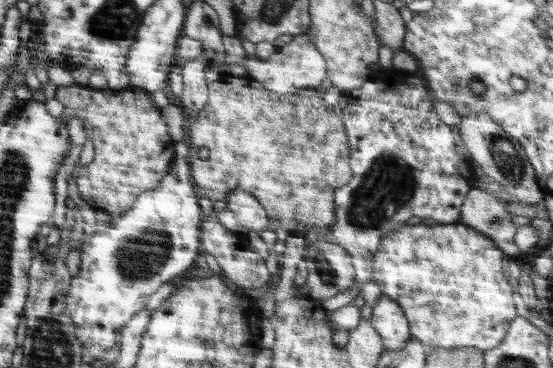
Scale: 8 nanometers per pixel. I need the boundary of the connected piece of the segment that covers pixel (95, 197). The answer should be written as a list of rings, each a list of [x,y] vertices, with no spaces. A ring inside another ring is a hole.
[[[77,84],[59,86],[54,98],[64,105],[62,116],[66,125],[68,119],[76,115],[83,122],[86,129],[86,137],[93,142],[94,159],[88,165],[80,167],[75,172],[75,181],[81,193],[81,197],[91,205],[93,209],[103,209],[107,213],[121,215],[135,205],[135,199],[139,195],[145,194],[158,187],[163,176],[169,172],[170,165],[175,159],[173,139],[167,133],[165,120],[159,113],[159,107],[151,101],[149,91],[139,87],[129,87],[128,89],[99,90],[89,86]]]

